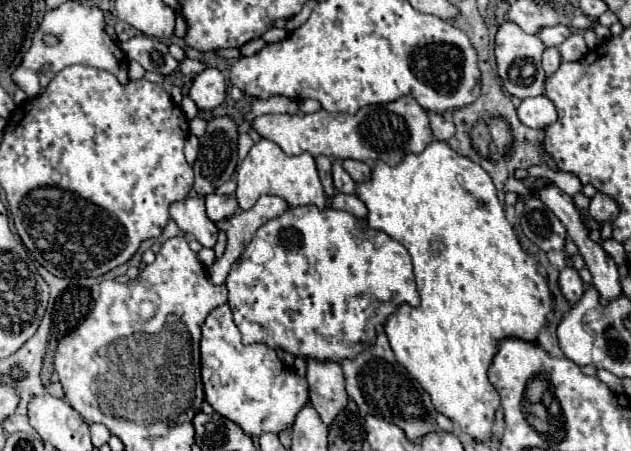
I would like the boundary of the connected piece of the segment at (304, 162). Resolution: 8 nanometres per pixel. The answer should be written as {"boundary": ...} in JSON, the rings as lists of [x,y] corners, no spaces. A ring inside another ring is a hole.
{"boundary":[[[267,139],[257,141],[237,169],[239,207],[251,209],[257,203],[257,199],[263,195],[283,197],[289,203],[289,207],[299,207],[299,205],[315,205],[319,209],[327,207],[327,197],[319,181],[315,159],[309,153],[289,157],[281,151],[281,147],[277,147],[273,141],[267,141]]]}

